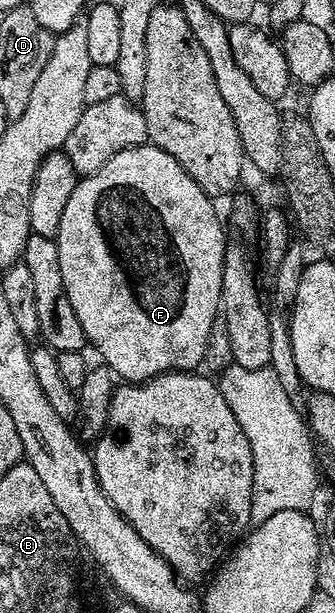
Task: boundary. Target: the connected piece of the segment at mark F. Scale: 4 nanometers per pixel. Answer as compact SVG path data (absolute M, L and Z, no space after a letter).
M149 142L138 144L135 148L120 150L100 170L91 176L83 176L78 181L76 190L72 190L72 198L68 198L68 206L64 206L64 215L60 218L60 230L57 234L60 250L60 275L64 277L64 290L68 290L68 302L72 302L72 310L76 310L76 318L80 318L80 326L84 326L89 347L99 352L101 363L105 364L115 377L126 382L150 380L153 376L162 376L165 372L193 372L206 359L208 334L215 320L220 316L222 303L222 263L226 260L228 239L222 233L222 220L214 209L215 201L164 150Z

